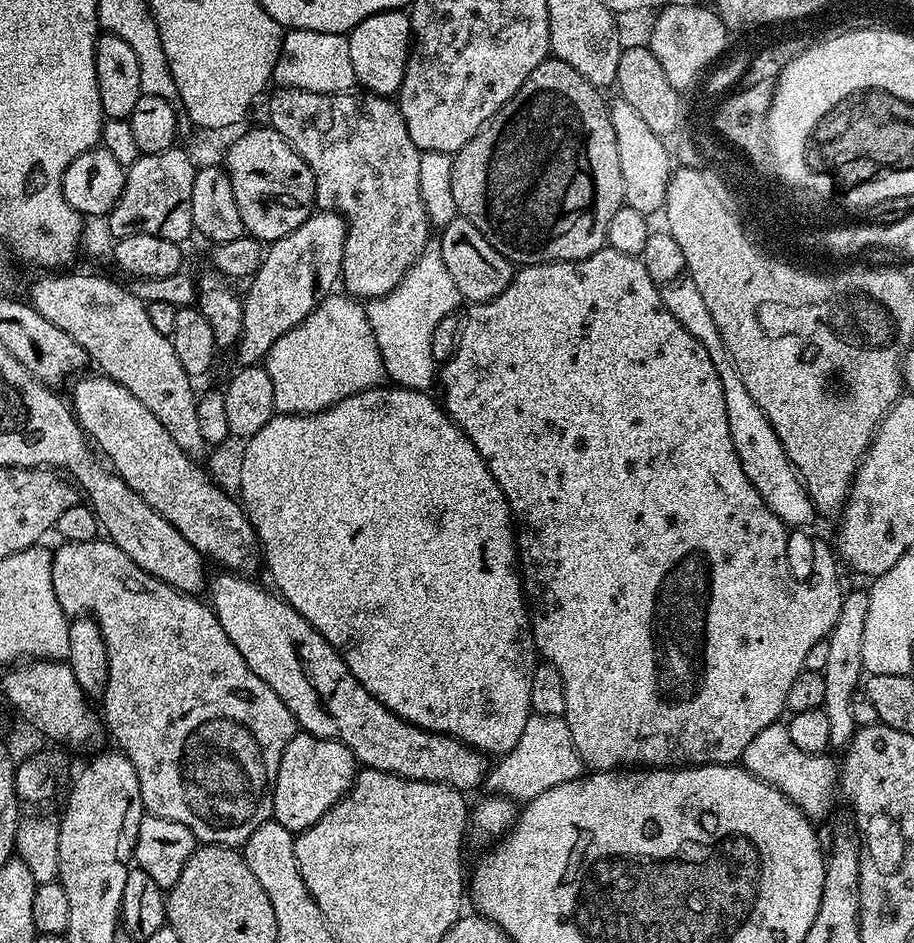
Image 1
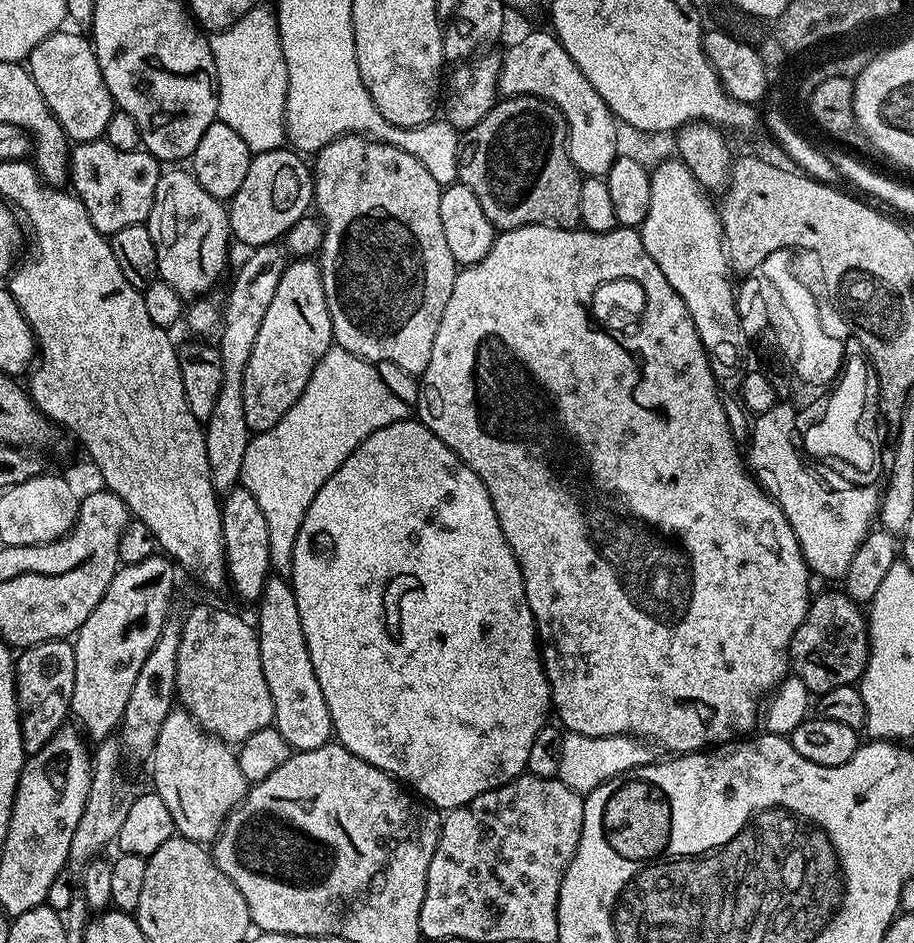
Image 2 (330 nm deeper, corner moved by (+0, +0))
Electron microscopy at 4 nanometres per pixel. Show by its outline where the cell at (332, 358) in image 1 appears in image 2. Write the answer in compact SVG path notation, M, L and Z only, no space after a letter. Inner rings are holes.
M333 346L314 366L314 374L310 374L310 382L306 382L298 402L270 430L257 432L249 439L240 479L266 517L273 573L291 573L294 541L310 502L314 502L314 494L374 430L409 416L410 405L394 396L379 376L377 365Z

